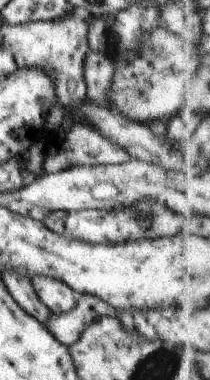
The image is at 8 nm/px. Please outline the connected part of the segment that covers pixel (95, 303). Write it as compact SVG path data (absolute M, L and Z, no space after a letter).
M81 294L75 300L75 308L61 312L61 314L49 314L49 322L47 330L65 346L73 344L75 340L79 340L83 328L99 318L99 316L115 317L115 310L96 297L90 297L89 294Z

